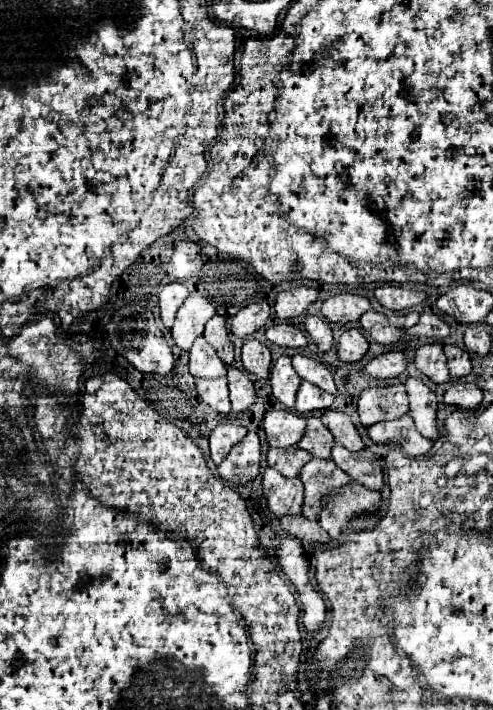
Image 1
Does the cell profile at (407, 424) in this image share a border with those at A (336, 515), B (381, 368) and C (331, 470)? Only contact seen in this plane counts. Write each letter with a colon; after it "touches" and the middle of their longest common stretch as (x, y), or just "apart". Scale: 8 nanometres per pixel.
A: apart
B: apart
C: apart

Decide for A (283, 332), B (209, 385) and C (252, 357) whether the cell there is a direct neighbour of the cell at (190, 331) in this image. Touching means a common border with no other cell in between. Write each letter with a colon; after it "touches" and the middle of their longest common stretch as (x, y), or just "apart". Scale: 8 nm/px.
A: apart
B: apart
C: apart

